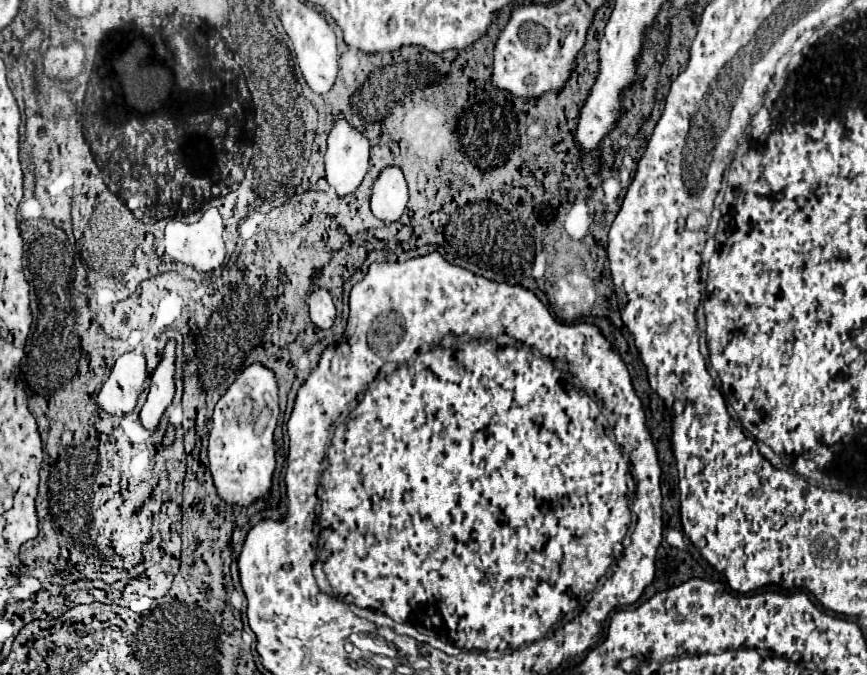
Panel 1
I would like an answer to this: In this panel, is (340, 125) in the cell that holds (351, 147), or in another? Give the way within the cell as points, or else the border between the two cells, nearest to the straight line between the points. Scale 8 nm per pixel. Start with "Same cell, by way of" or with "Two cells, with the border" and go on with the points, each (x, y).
Same cell, by way of (349, 137)

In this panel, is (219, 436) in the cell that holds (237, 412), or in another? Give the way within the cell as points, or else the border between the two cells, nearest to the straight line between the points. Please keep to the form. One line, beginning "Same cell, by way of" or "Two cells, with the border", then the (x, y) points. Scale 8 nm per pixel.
Same cell, by way of (231, 426)

